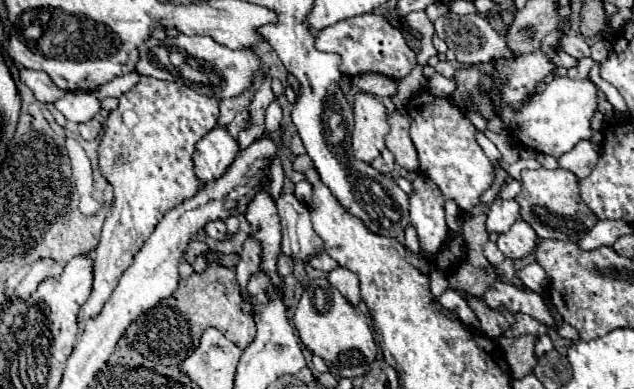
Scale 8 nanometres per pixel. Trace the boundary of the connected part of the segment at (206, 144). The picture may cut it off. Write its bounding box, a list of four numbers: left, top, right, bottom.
[192,128,238,184]

